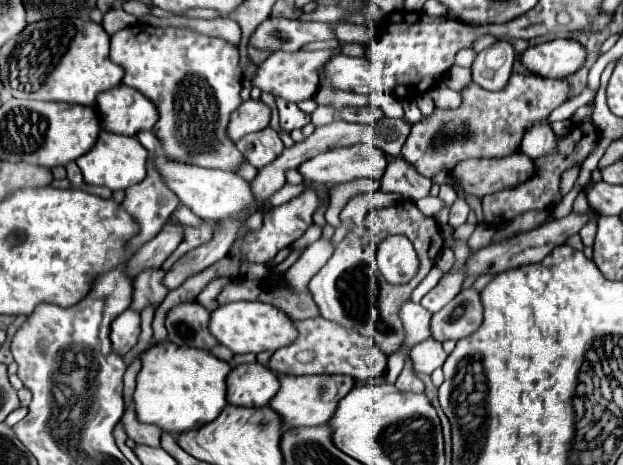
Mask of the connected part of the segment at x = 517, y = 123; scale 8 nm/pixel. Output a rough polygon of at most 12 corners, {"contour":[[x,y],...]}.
{"contour":[[566,80],[470,82],[456,110],[412,124],[402,156],[426,178],[514,154],[570,100]]}

